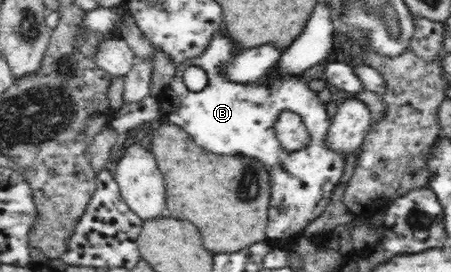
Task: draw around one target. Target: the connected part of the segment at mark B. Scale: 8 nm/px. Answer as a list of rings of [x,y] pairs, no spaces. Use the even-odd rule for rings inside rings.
[[[222,30],[216,33],[218,36],[211,36],[210,42],[202,54],[196,56],[196,60],[187,59],[186,62],[176,66],[171,83],[161,91],[156,99],[164,118],[172,125],[183,129],[188,136],[192,136],[196,140],[196,145],[204,148],[204,151],[211,154],[242,154],[242,156],[258,160],[266,170],[270,170],[270,186],[274,190],[270,196],[266,234],[270,243],[280,247],[288,240],[292,240],[294,235],[298,235],[310,222],[320,218],[320,214],[324,214],[332,198],[333,190],[344,175],[347,157],[328,149],[327,134],[331,128],[331,120],[326,113],[326,104],[318,98],[318,92],[306,87],[307,76],[284,75],[279,79],[259,80],[252,83],[230,80],[222,73],[222,68],[232,56],[240,52],[240,48],[230,38],[224,38]],[[190,66],[198,66],[207,74],[208,82],[204,89],[192,91],[184,85],[182,74]],[[286,109],[301,116],[310,135],[310,142],[304,148],[294,152],[284,148],[275,134],[276,117],[281,110]]]

